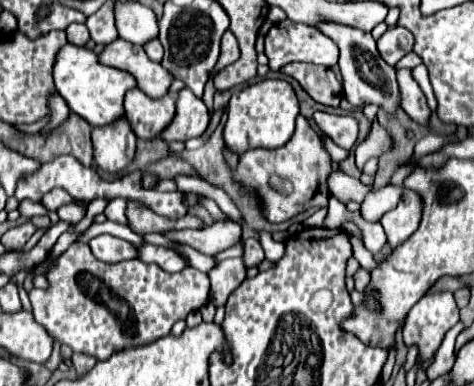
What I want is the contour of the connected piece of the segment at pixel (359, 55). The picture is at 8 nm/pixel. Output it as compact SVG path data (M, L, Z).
M321 24L317 26L321 32L325 32L337 46L339 46L339 70L343 76L343 90L345 98L353 106L365 106L365 104L377 104L383 108L389 116L395 116L401 108L401 94L399 84L395 78L395 68L385 64L385 60L379 56L375 48L375 38L369 32L349 28L349 26L337 26L337 24Z

